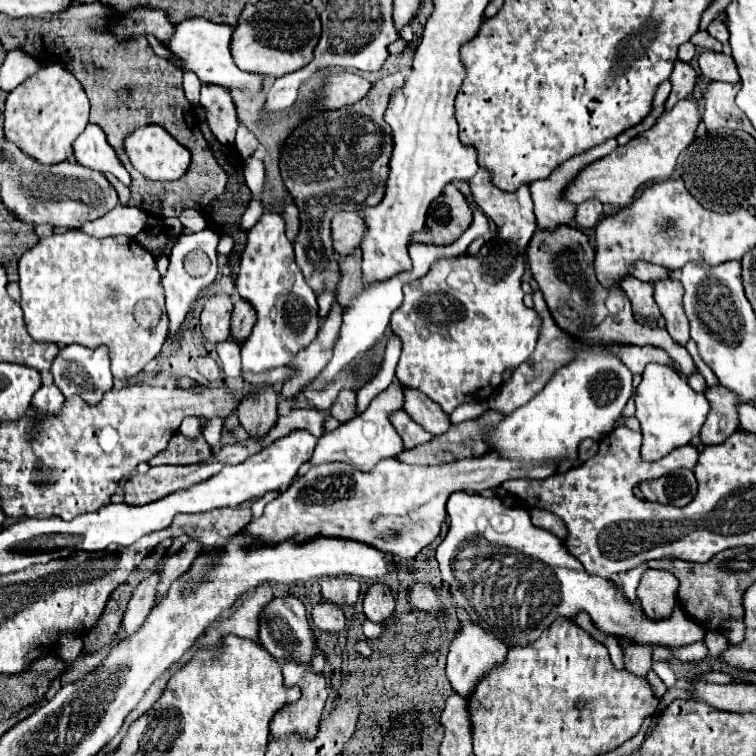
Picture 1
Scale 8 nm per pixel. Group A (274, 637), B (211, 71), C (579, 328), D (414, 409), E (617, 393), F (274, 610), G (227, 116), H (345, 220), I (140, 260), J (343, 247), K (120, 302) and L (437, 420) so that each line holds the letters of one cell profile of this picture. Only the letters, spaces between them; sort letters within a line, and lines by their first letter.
A F
B
C
D L
E
G
H J
I K

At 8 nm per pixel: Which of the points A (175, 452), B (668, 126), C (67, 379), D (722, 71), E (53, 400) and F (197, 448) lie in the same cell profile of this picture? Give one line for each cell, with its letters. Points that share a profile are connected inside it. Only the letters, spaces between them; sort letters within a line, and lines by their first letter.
A F
B
C
D
E

